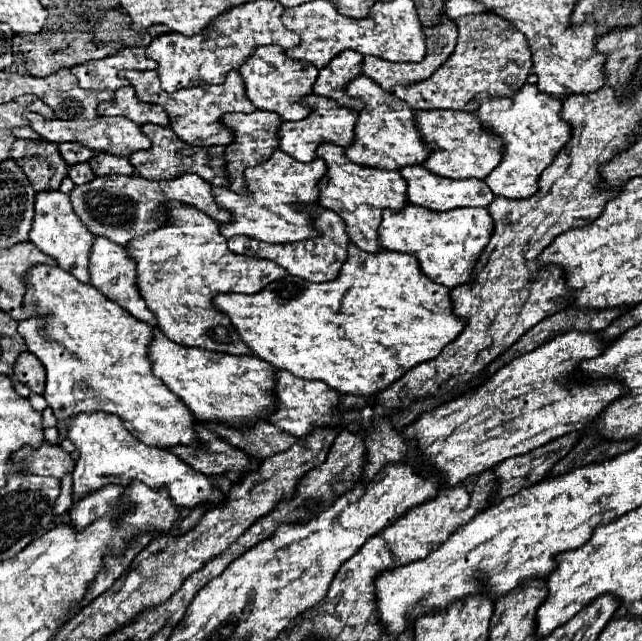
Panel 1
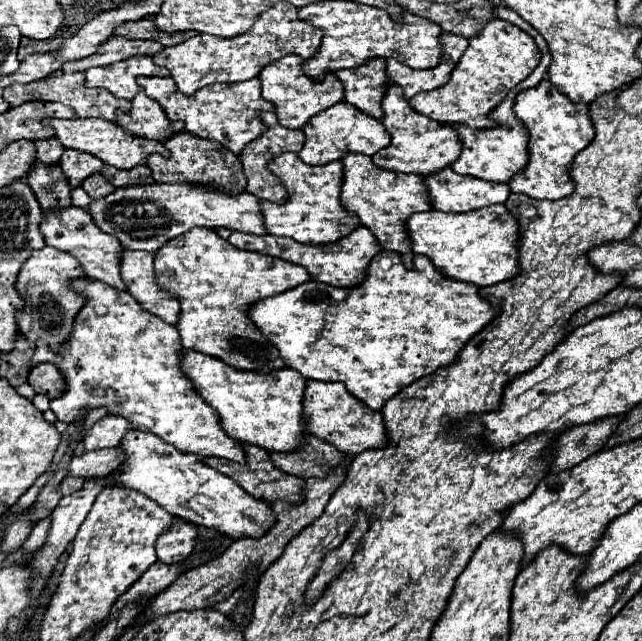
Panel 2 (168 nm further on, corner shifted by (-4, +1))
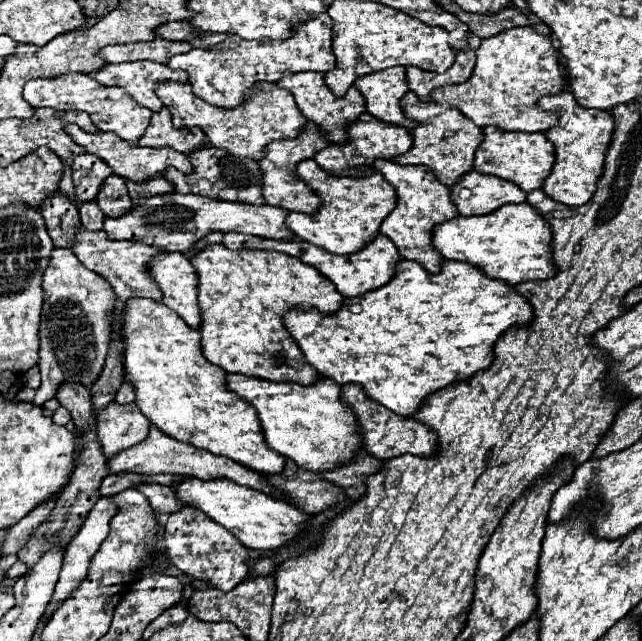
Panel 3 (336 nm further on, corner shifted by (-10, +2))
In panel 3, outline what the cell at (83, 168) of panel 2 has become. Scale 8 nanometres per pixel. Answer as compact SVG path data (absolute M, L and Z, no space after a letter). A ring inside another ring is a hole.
M80 154L72 160L72 178L74 178L74 192L80 202L94 200L98 194L100 184L112 174L112 168L104 164L104 160L92 154Z

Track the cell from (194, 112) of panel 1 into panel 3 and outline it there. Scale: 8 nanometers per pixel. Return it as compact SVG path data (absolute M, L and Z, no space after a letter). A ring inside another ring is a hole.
M166 80L164 84L156 84L156 94L172 112L172 122L176 128L198 126L208 136L210 146L222 148L232 156L240 158L260 160L264 156L264 148L268 142L278 138L296 138L306 122L292 94L288 90L278 88L276 84L256 84L248 92L248 98L242 100L236 108L220 108L206 104L204 100L194 96L188 82L176 84L174 80Z

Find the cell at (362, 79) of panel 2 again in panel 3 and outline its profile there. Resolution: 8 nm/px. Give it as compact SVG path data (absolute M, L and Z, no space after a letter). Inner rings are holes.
M388 68L362 76L354 84L364 96L366 110L382 122L412 128L412 120L406 120L400 108L400 98L408 92L404 68Z

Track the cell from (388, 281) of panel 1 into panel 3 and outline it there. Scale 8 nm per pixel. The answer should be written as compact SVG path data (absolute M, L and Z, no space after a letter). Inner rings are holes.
M400 260L392 280L360 298L344 298L336 314L320 314L316 308L292 308L284 314L284 326L300 346L306 362L336 384L360 384L368 398L400 416L412 416L424 396L446 384L466 380L492 364L492 346L514 324L528 324L532 308L524 296L502 280L492 280L472 264L444 260L438 274L430 274L412 260Z

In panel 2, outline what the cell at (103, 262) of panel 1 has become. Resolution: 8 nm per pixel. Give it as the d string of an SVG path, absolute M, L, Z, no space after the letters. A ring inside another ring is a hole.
M124 251L122 253L122 281L128 285L128 291L144 305L146 311L162 317L164 321L176 325L178 323L178 315L180 315L180 301L158 287L156 283L156 273L154 273L154 253L146 253L146 251Z

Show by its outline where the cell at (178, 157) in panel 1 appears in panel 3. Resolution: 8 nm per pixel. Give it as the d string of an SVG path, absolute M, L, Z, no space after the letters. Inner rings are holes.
M200 148L200 152L190 152L188 154L194 172L192 174L184 174L178 172L176 168L170 168L168 172L164 172L166 180L174 186L174 190L178 194L200 194L200 196L208 196L208 198L216 198L216 200L228 200L228 202L248 202L248 204L264 204L264 198L260 194L260 170L256 160L250 158L234 158L224 150L218 148Z

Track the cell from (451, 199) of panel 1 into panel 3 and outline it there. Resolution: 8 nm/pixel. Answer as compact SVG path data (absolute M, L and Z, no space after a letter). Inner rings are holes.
M470 170L460 176L454 186L450 186L450 198L458 214L482 216L494 212L504 204L524 202L526 192L508 180Z

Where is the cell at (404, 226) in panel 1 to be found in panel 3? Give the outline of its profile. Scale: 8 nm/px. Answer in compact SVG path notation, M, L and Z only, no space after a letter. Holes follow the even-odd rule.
M528 202L506 204L488 216L454 216L440 222L434 226L432 246L446 260L468 262L480 268L486 276L502 280L510 286L554 276L550 256L550 226L544 224L544 218L534 208L528 208Z

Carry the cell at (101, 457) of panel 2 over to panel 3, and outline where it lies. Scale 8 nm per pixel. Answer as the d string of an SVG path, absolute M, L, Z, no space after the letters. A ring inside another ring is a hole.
M151 424L150 434L146 440L128 448L128 452L120 452L120 456L112 456L112 460L108 460L108 470L110 472L132 472L132 474L144 474L144 476L168 472L168 474L182 474L182 476L200 476L200 480L228 478L236 484L242 484L242 486L266 492L274 498L280 498L276 492L272 492L272 486L254 470L250 470L250 468L246 468L234 460L228 460L224 456L216 456L216 454L204 452L200 448L192 448L192 444L172 440L170 436L162 434L153 424Z

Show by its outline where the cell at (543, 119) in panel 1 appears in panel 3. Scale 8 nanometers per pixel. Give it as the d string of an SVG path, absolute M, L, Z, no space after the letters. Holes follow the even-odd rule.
M570 90L558 92L558 94L548 94L542 96L536 106L544 112L556 112L558 114L558 124L548 128L544 134L546 138L554 144L554 166L548 178L542 184L542 192L550 196L556 202L562 202L566 206L582 206L586 204L594 190L596 182L602 174L602 164L604 164L604 154L610 144L612 132L614 132L614 122L612 116L604 110L588 110L580 108L572 96Z

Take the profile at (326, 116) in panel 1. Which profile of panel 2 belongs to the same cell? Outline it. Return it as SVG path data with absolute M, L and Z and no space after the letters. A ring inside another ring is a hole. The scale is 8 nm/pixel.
M346 101L332 105L330 109L312 117L302 131L306 135L306 141L298 157L308 165L326 165L332 161L340 161L342 157L346 157L346 153L374 155L386 145L390 145L390 133L386 131L382 121L372 119L370 115L364 115L360 109L354 109Z

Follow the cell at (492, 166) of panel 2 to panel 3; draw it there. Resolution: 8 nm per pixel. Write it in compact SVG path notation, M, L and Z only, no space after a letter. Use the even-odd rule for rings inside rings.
M486 126L482 130L484 130L484 140L482 140L480 148L476 150L474 170L480 174L490 174L490 176L510 180L510 182L518 184L524 192L538 190L542 186L544 178L548 176L548 170L552 170L552 162L554 162L554 148L546 140L546 136L542 132L532 132L532 134L504 132L494 126Z

